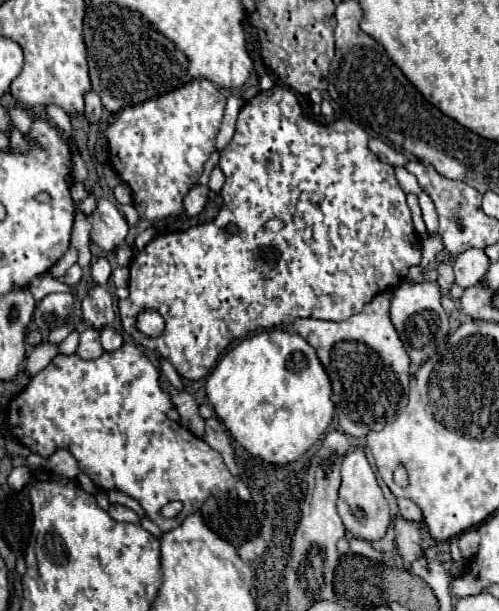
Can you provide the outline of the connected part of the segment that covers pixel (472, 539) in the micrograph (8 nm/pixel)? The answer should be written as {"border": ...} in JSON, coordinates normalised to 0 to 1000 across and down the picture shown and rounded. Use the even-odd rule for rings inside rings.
{"border":[[[952,866],[944,869],[932,869],[924,879],[920,879],[920,899],[924,905],[936,912],[936,908],[952,908],[956,905],[956,895],[960,895],[960,872]]]}

